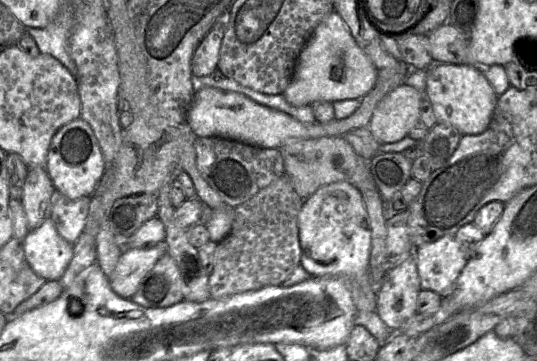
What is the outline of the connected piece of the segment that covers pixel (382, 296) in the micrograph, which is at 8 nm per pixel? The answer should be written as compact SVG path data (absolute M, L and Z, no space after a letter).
M411 254L391 269L377 293L377 313L390 331L397 330L416 314L417 297L421 290L416 260Z

